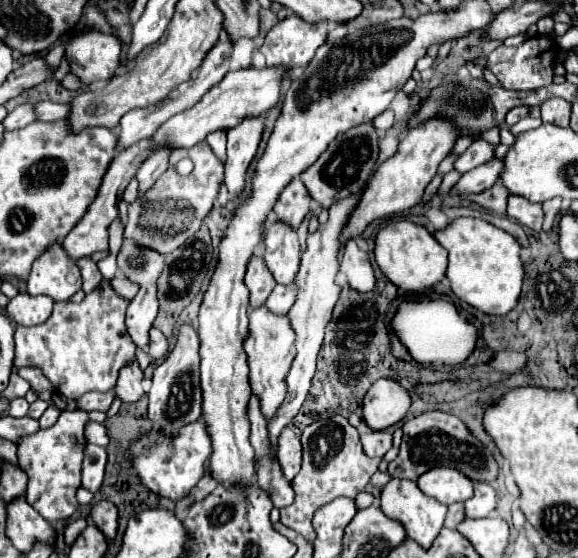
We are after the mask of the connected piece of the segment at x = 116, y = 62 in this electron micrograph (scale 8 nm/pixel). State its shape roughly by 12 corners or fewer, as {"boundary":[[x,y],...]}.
{"boundary":[[87,29],[65,57],[85,85],[121,67],[121,41]]}

